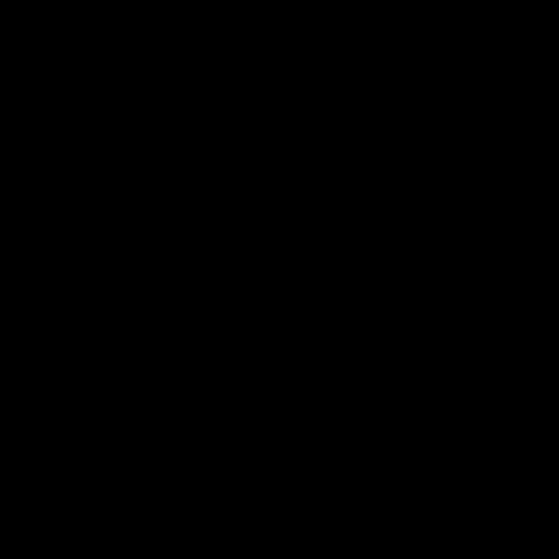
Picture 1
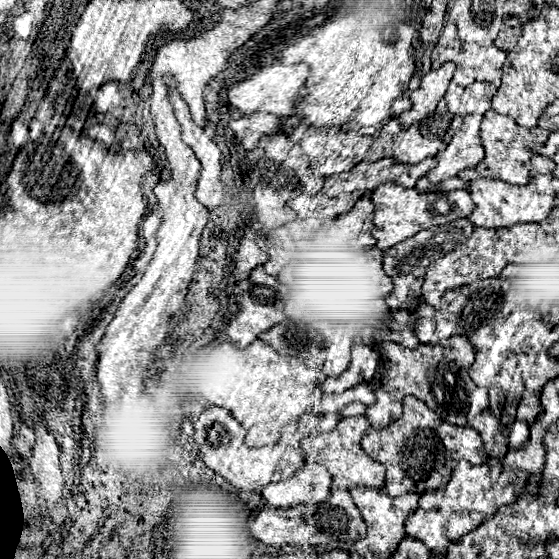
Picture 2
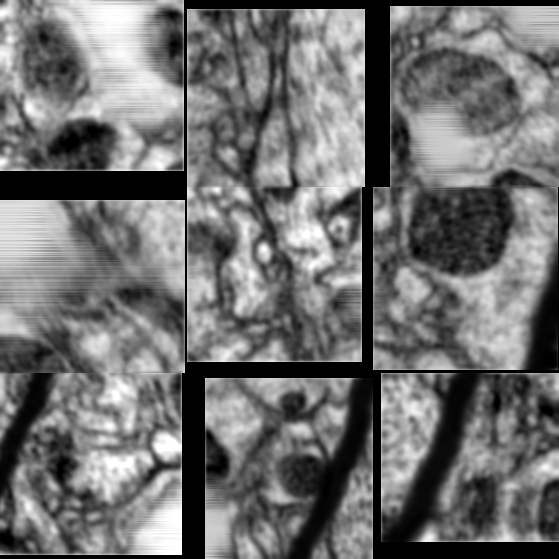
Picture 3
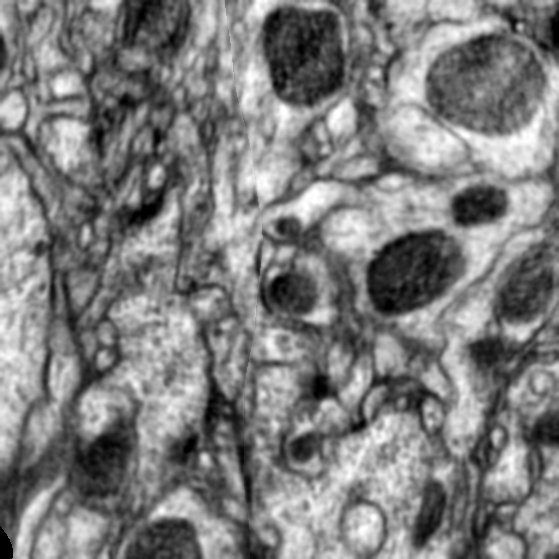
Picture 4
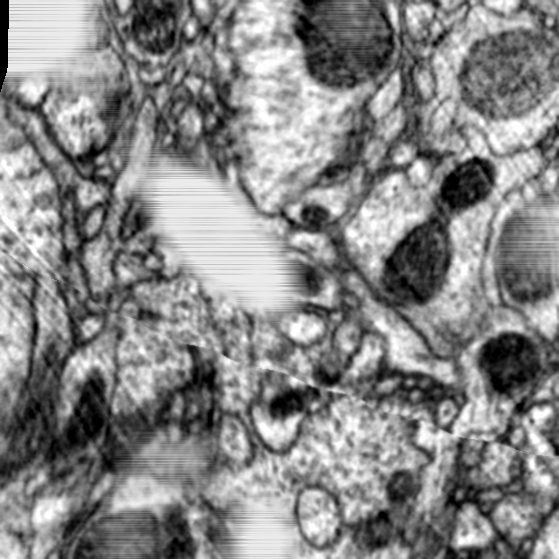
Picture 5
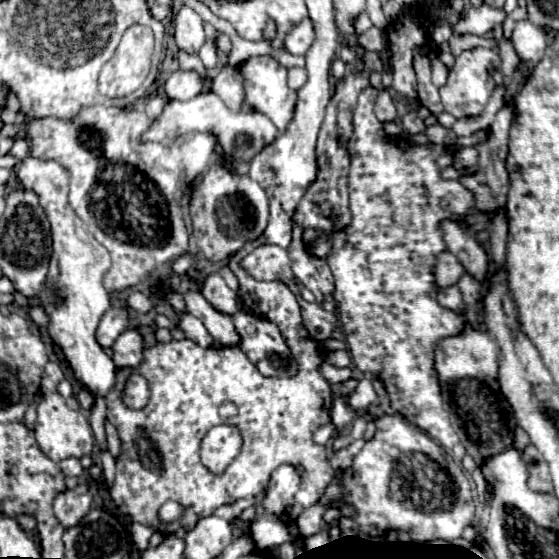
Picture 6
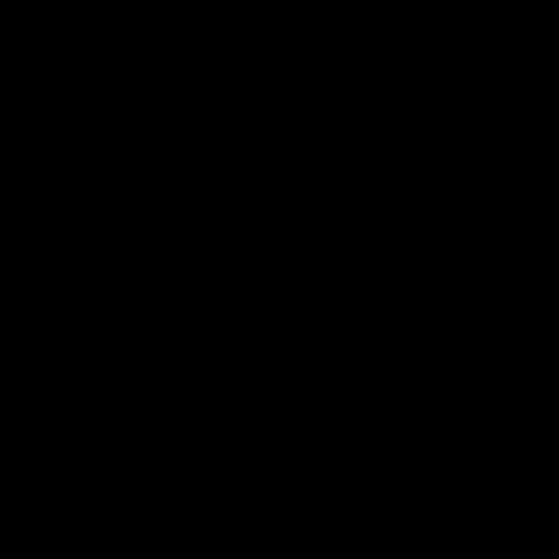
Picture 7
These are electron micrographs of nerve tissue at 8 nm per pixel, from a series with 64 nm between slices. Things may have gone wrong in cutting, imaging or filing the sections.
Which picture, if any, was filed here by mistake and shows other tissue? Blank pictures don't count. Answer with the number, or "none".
2

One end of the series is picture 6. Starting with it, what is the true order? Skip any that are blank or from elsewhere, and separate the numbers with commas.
6, 4, 3, 5

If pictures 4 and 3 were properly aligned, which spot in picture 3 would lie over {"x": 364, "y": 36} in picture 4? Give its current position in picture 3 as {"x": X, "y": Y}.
{"x": 381, "y": 215}

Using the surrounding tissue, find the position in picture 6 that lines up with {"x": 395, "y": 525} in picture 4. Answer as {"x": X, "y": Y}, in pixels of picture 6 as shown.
{"x": 190, "y": 454}

